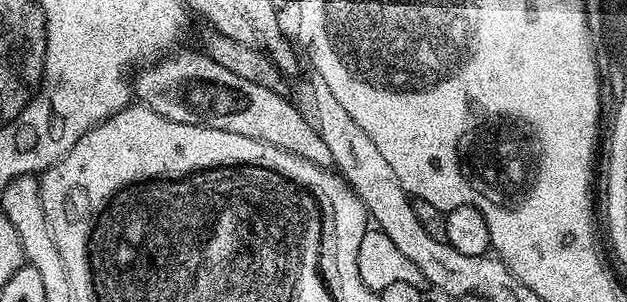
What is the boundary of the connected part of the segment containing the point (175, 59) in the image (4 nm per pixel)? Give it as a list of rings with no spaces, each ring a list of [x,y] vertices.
[[[180,50],[149,62],[140,69],[145,71],[135,72],[134,95],[143,106],[170,121],[242,133],[242,137],[266,141],[266,145],[297,154],[323,169],[332,167],[332,154],[326,149],[326,141],[322,141],[315,122],[289,98],[271,92],[255,78],[247,79],[231,71],[226,64],[200,51]]]

